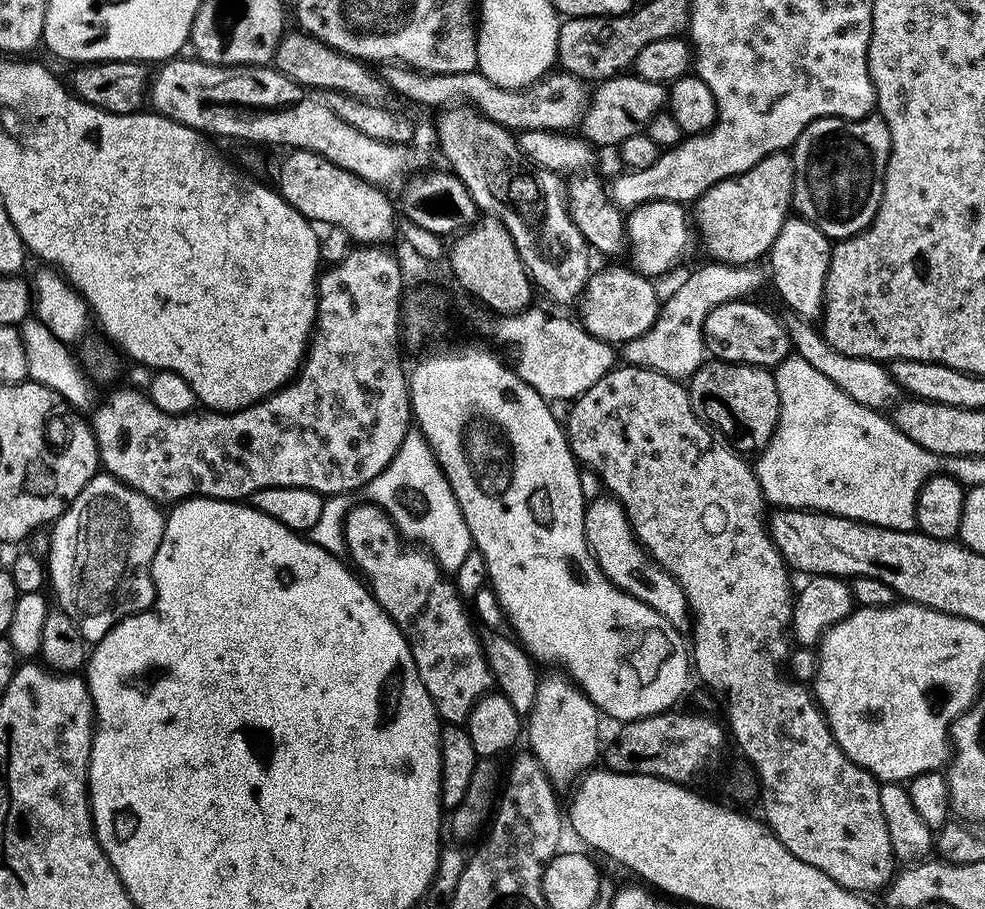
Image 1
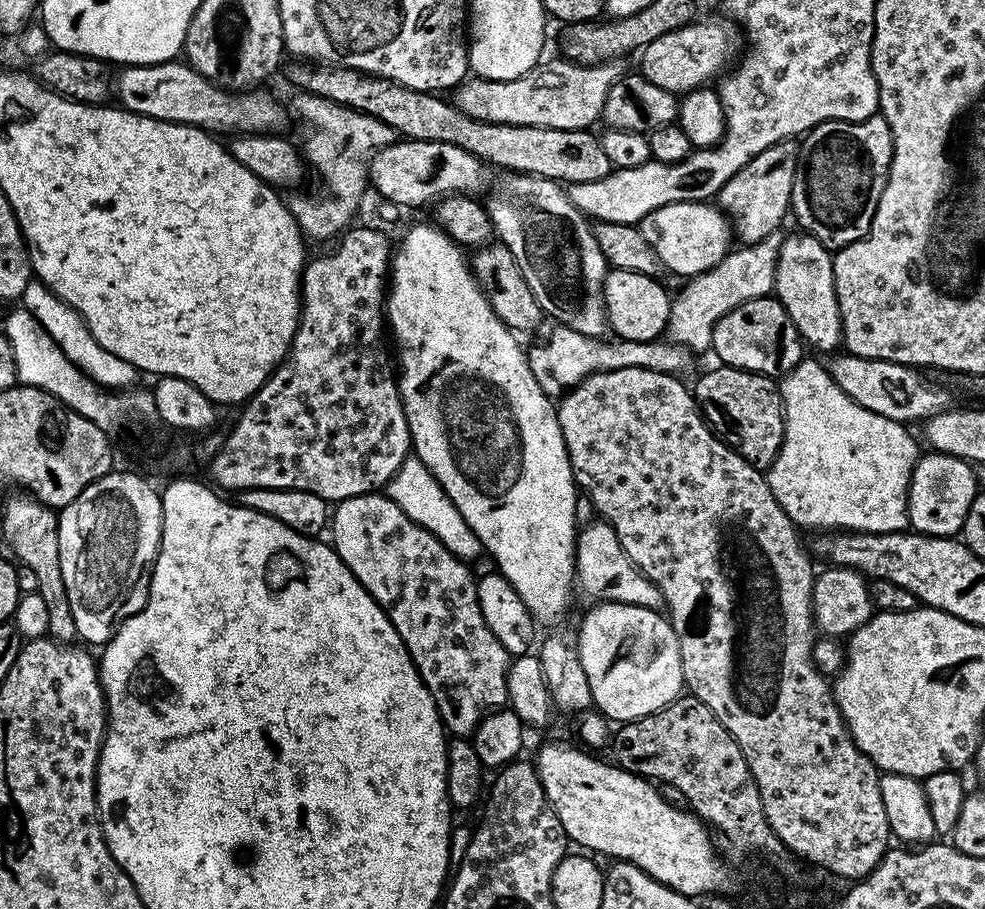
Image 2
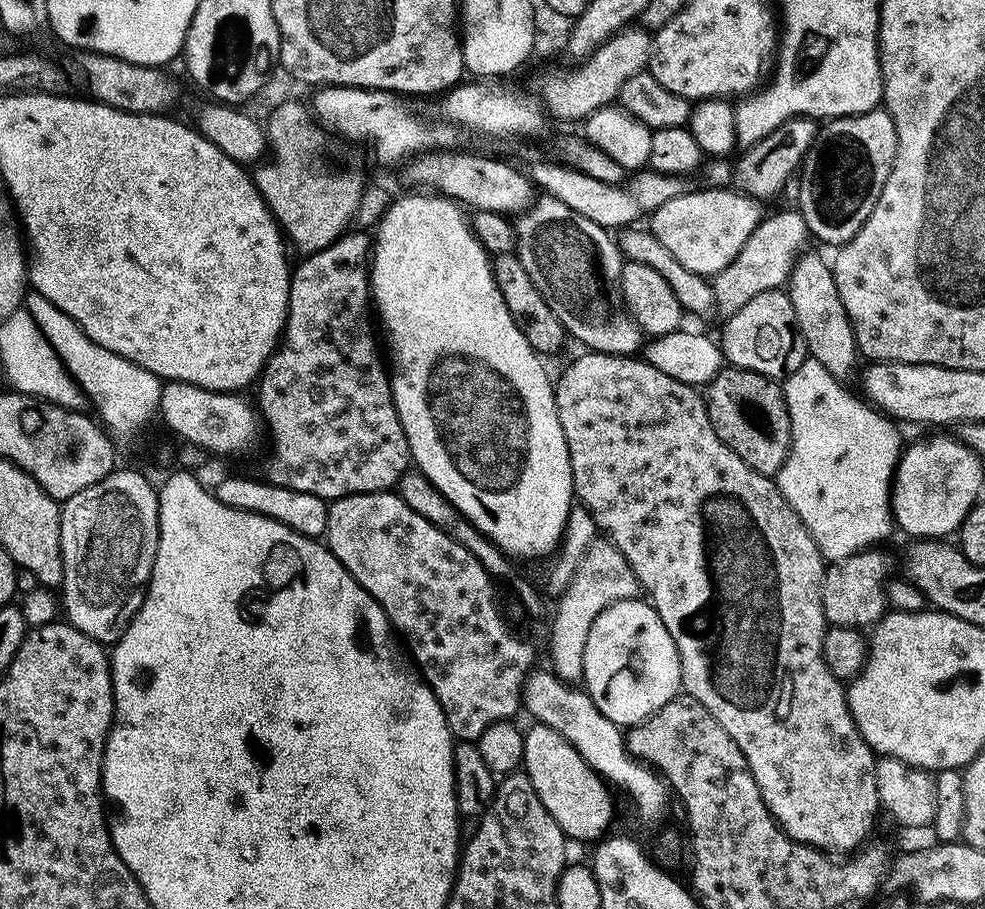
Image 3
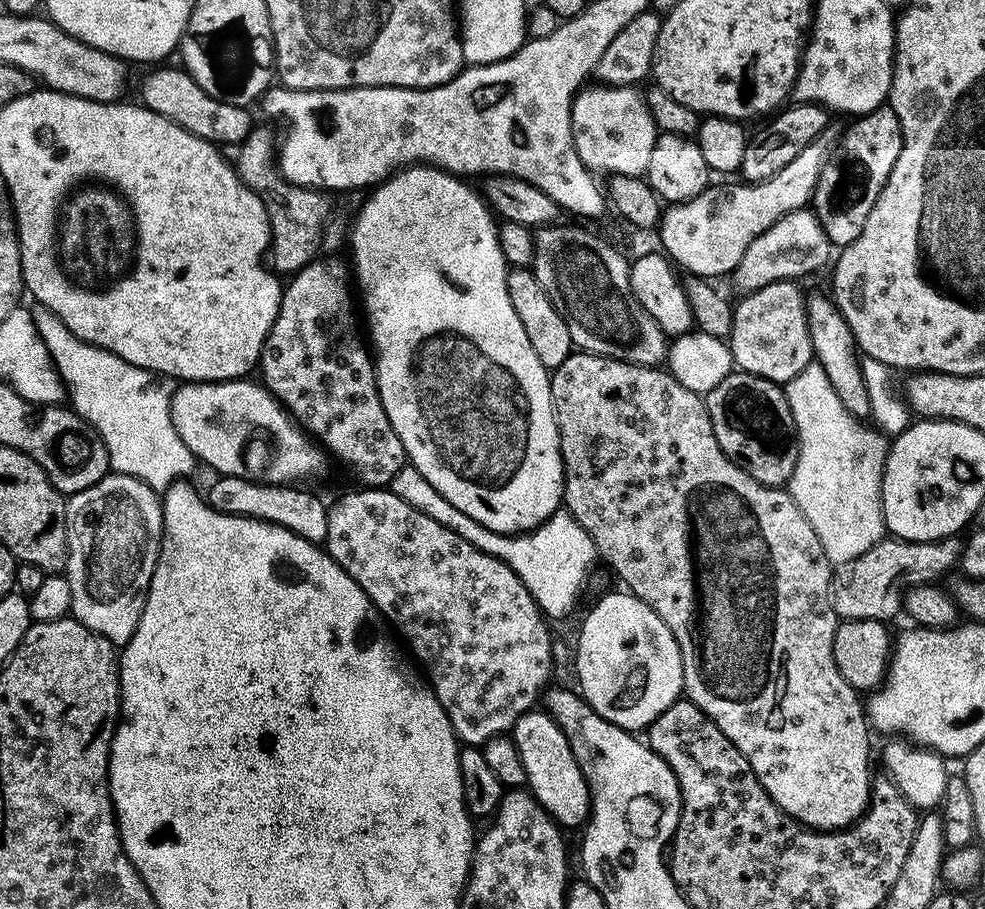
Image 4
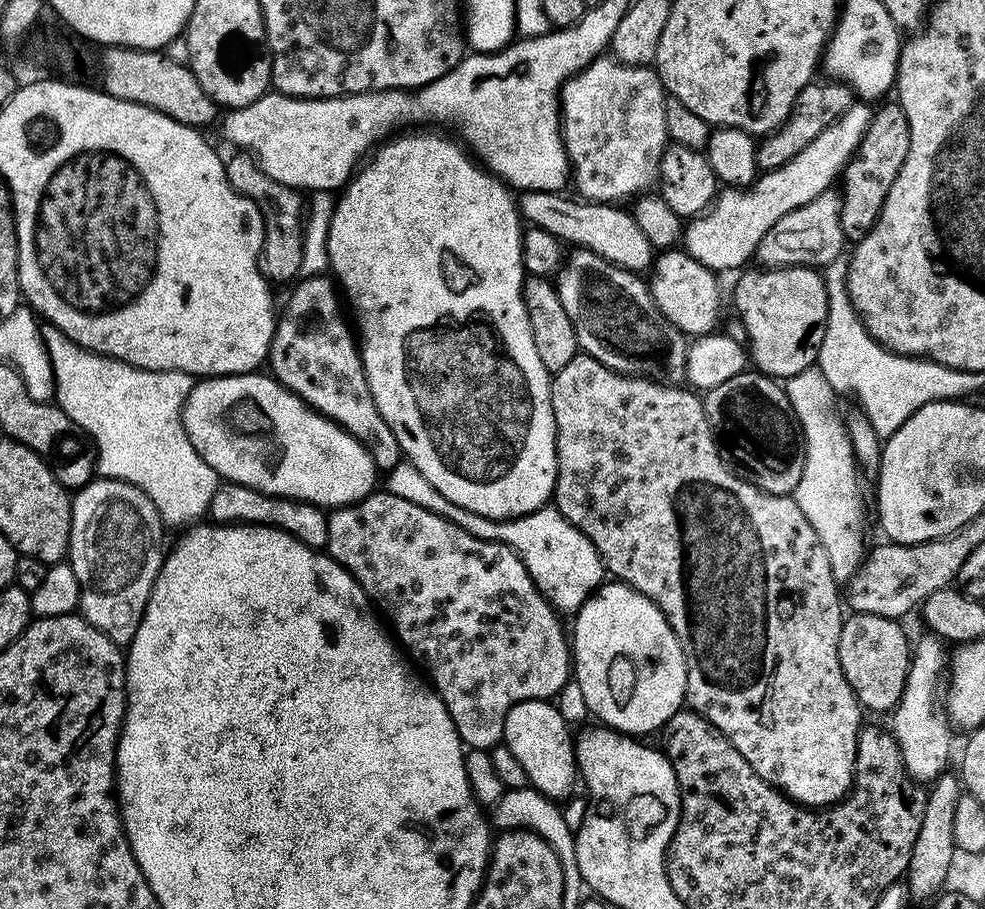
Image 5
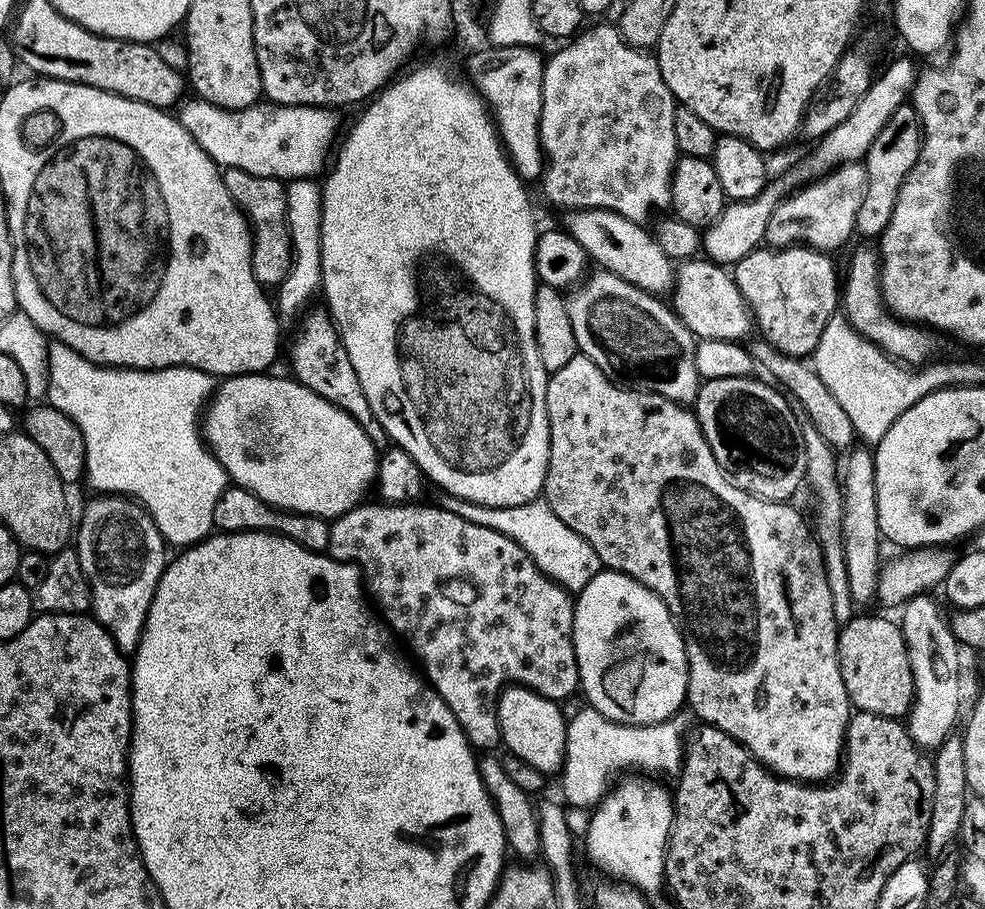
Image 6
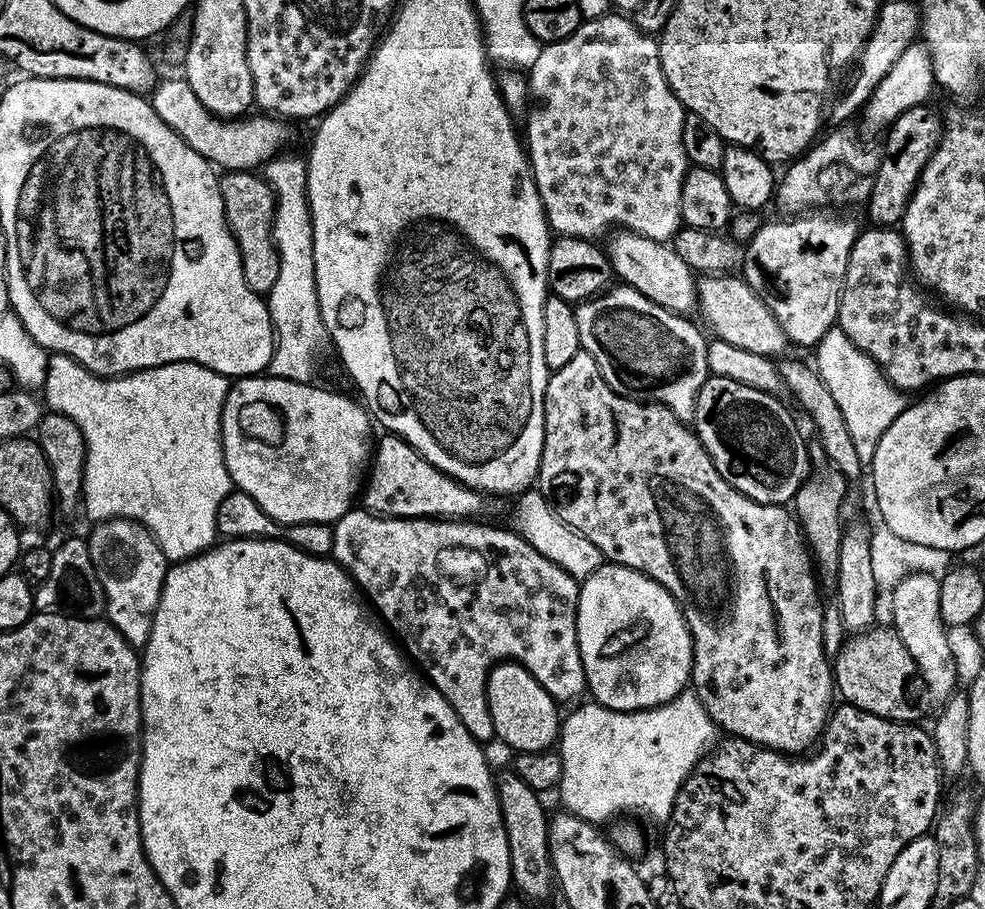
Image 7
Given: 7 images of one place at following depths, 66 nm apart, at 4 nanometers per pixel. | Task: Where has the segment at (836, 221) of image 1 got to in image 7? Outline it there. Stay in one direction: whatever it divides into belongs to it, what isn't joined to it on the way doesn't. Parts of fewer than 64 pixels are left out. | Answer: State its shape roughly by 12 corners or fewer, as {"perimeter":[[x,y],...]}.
{"perimeter":[[927,103],[887,129],[866,209],[896,226],[934,154],[942,120]]}

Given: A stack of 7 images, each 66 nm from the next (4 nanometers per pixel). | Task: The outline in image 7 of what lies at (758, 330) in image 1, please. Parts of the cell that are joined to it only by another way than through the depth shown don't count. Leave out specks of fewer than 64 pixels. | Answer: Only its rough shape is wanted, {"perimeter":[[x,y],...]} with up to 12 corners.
{"perimeter":[[852,220],[761,223],[742,278],[785,337],[837,327]]}

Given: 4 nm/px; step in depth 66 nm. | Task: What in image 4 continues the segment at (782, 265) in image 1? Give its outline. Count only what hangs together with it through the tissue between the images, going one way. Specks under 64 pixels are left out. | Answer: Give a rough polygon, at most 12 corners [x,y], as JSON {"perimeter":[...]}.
{"perimeter":[[831,295],[807,297],[815,363],[856,420],[872,414],[861,353]]}

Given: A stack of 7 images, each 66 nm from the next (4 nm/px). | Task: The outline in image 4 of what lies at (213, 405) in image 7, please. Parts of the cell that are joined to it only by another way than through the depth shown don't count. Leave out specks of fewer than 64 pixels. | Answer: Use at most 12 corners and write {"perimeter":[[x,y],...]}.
{"perimeter":[[33,303],[67,403],[109,469],[157,490],[198,461],[173,381],[78,338]]}

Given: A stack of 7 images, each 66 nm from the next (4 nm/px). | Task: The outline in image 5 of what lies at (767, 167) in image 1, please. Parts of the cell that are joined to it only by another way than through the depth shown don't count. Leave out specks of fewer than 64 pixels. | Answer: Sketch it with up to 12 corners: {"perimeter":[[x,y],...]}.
{"perimeter":[[813,82],[788,121],[756,146],[760,170],[806,150],[854,102],[846,84]]}

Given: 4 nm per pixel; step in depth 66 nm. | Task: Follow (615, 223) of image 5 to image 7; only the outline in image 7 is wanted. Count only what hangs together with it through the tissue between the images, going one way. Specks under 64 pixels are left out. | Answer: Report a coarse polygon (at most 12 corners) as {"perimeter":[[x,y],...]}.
{"perimeter":[[627,230],[607,240],[627,287],[677,314],[697,307],[697,277],[671,243]]}

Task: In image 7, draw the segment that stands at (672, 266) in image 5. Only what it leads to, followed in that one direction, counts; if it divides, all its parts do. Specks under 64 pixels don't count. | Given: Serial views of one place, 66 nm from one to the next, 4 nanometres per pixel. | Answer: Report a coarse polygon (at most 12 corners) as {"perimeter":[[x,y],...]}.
{"perimeter":[[701,275],[715,339],[771,358],[786,337],[739,275]]}

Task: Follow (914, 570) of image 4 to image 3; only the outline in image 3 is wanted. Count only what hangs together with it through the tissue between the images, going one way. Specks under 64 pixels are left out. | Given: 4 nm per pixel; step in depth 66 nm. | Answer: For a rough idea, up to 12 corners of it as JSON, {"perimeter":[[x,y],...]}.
{"perimeter":[[865,549],[825,567],[833,627],[885,615],[888,560]]}

